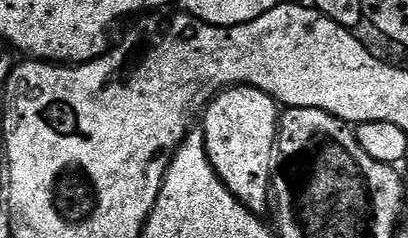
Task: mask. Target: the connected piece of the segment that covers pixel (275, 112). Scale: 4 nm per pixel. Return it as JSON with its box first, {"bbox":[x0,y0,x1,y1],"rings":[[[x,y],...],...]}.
{"bbox":[202,85,280,215],"rings":[[[234,85],[231,89],[223,89],[208,102],[202,114],[204,146],[214,171],[226,188],[235,195],[236,200],[257,215],[263,214],[263,209],[270,205],[272,155],[276,152],[276,126],[280,123],[280,115],[278,102],[273,97],[249,85]]]}

